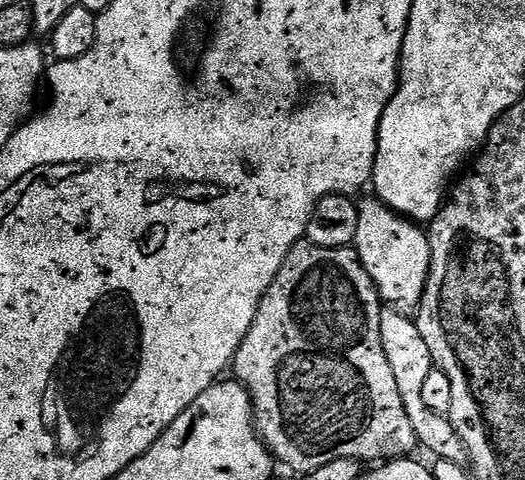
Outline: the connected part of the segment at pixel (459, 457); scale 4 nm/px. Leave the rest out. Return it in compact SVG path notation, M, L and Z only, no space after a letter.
M391 309L381 310L380 324L382 325L382 349L386 351L386 361L390 363L390 370L394 373L398 393L402 393L402 405L406 405L406 417L410 417L410 425L414 425L417 444L421 448L425 447L437 460L445 459L467 464L468 451L464 448L464 442L458 437L448 416L434 413L422 401L422 385L434 368L430 348L426 345L426 341L422 341L422 333L418 333L415 322L409 316Z

